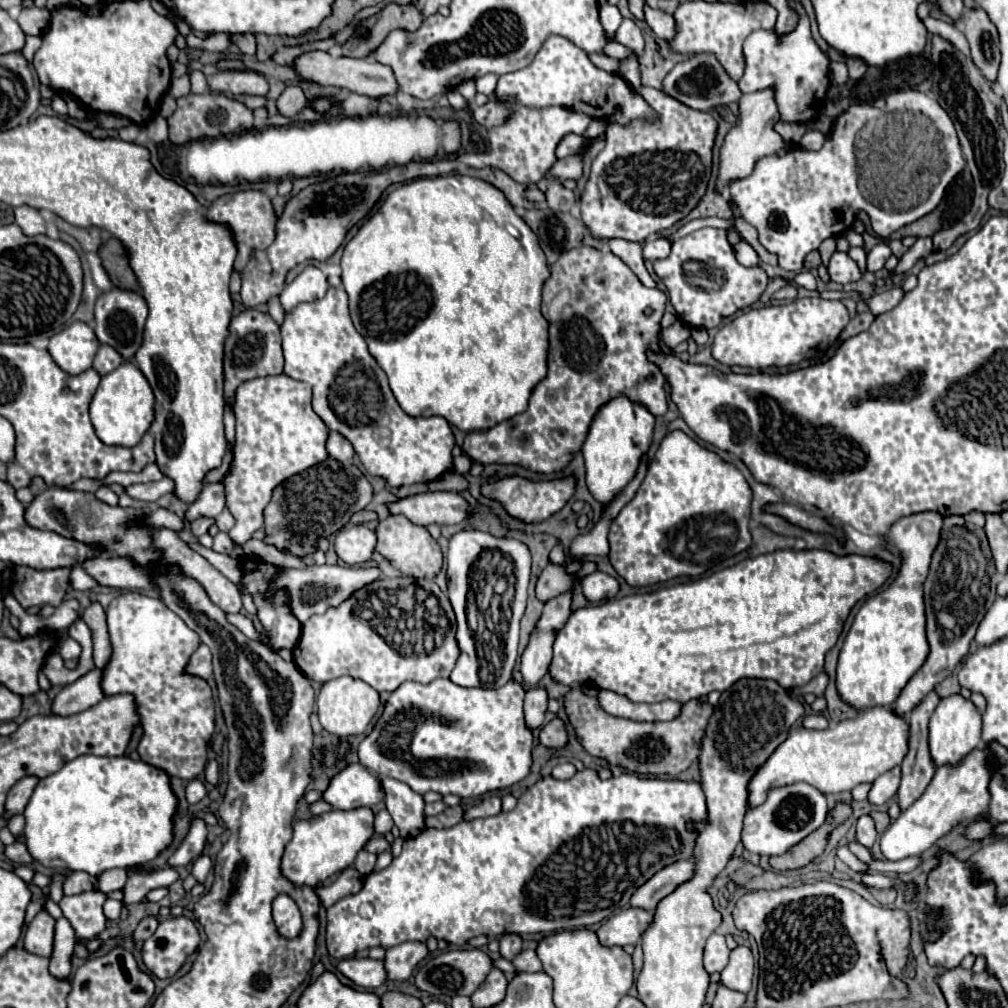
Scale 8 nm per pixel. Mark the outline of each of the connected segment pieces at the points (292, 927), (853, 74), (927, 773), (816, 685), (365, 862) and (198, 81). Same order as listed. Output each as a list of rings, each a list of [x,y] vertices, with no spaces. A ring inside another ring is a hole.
[[[279,895],[273,901],[273,919],[275,919],[279,933],[287,939],[295,939],[303,929],[299,907],[287,895]]]
[[[846,58],[846,65],[848,67],[849,79],[852,81],[859,81],[868,69],[865,62],[858,58]]]
[[[931,691],[911,713],[907,713],[909,729],[911,729],[911,743],[909,743],[909,755],[903,759],[903,779],[901,787],[897,791],[901,809],[907,809],[913,805],[927,785],[931,783],[931,777],[935,775],[935,765],[931,765],[931,753],[927,749],[927,725],[933,709],[939,703],[937,691]]]
[[[819,673],[815,679],[811,679],[805,687],[801,687],[801,689],[793,689],[793,693],[795,695],[805,695],[805,693],[815,693],[815,695],[823,695],[823,691],[825,691],[825,685],[827,685],[827,675],[825,673]]]
[[[363,849],[363,851],[357,855],[357,859],[355,859],[355,869],[357,869],[359,873],[369,873],[369,871],[373,869],[375,861],[377,861],[377,855],[373,855],[373,853],[369,853],[369,851]]]
[[[191,71],[191,89],[193,93],[205,93],[207,91],[207,81],[201,71]]]

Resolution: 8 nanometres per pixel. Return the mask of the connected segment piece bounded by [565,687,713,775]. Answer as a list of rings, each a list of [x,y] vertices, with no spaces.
[[[575,687],[565,695],[565,711],[581,739],[581,745],[593,757],[603,757],[611,765],[621,765],[641,775],[677,775],[697,761],[699,745],[713,707],[707,701],[691,699],[683,703],[681,713],[671,721],[639,723],[605,713],[599,707],[597,697],[589,697],[581,687]]]

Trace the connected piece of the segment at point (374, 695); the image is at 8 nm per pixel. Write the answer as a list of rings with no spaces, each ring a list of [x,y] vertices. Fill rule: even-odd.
[[[337,677],[327,683],[323,683],[319,695],[317,695],[317,713],[323,729],[333,735],[359,735],[367,729],[369,721],[375,717],[379,709],[379,693],[367,685],[361,679],[353,677]]]

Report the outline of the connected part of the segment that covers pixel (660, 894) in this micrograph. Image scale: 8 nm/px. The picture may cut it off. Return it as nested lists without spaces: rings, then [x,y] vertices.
[[[675,861],[655,873],[645,885],[631,895],[631,907],[653,911],[657,903],[667,897],[677,885],[693,877],[693,861]]]

